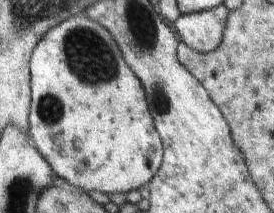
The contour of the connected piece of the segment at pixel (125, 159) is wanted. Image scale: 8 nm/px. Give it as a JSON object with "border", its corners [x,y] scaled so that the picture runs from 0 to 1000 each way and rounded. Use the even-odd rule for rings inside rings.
{"border":[[[277,75],[193,127],[113,277],[113,577],[106,634],[204,822],[292,883],[398,915],[467,906],[540,859],[580,798],[595,700],[529,469],[522,408],[438,268],[387,131],[321,75]]]}

